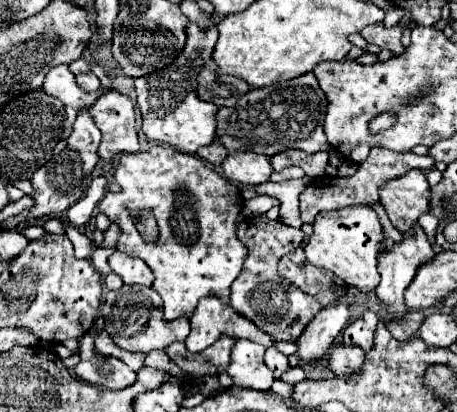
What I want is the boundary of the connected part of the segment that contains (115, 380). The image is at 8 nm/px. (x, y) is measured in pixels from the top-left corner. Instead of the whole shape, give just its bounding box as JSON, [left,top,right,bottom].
[74,355,136,389]

